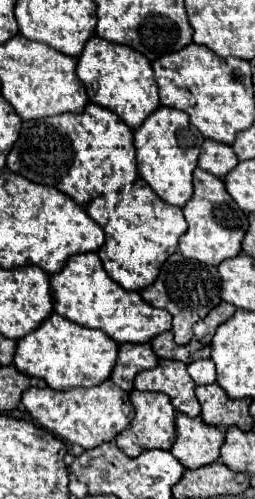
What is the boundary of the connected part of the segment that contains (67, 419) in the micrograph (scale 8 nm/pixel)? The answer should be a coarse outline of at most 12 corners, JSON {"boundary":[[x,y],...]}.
{"boundary":[[27,388],[43,428],[85,450],[129,428],[131,398],[95,388]]}

